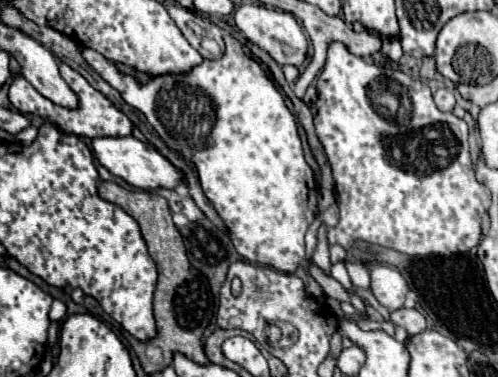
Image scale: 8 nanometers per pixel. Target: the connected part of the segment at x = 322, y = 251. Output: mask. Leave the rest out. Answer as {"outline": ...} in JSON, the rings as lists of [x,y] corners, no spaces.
{"outline":[[[320,224],[318,228],[318,244],[316,244],[316,252],[314,252],[314,264],[318,264],[326,274],[330,272],[330,246],[328,246],[328,238],[326,238],[326,224]]]}

